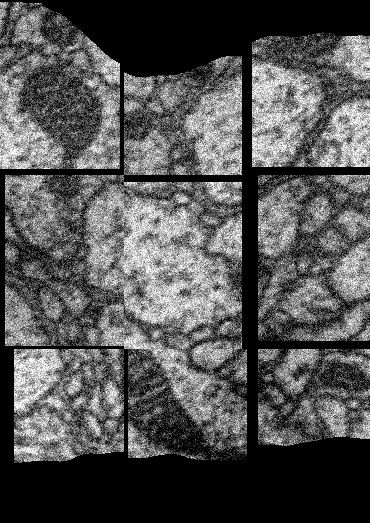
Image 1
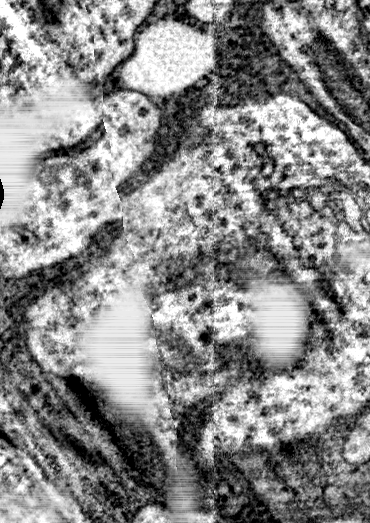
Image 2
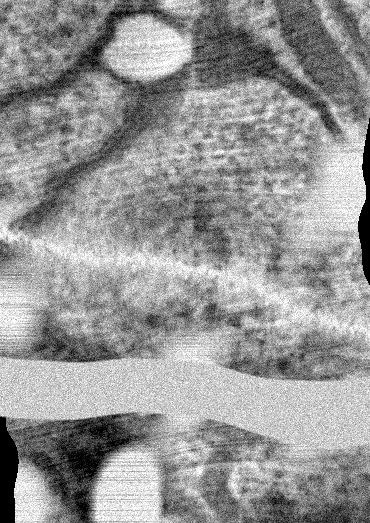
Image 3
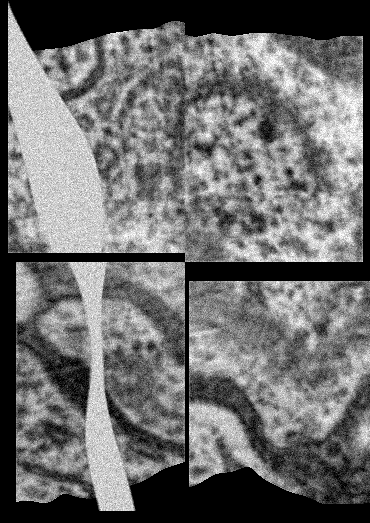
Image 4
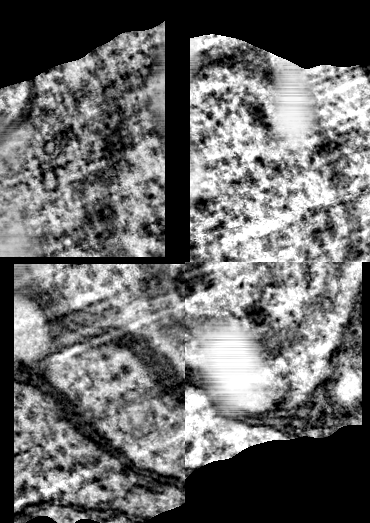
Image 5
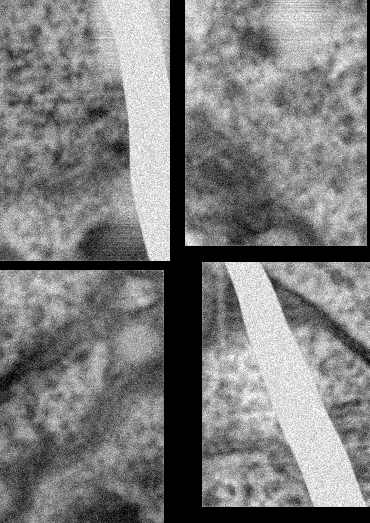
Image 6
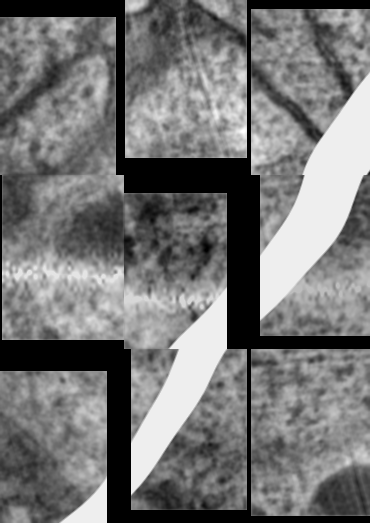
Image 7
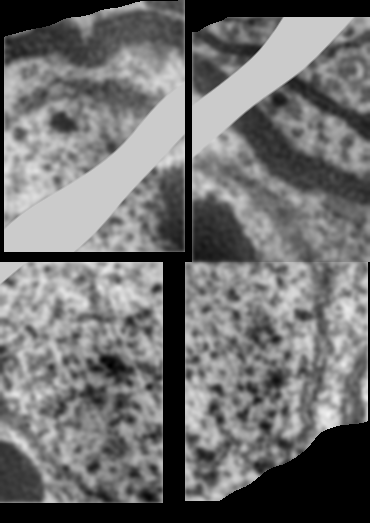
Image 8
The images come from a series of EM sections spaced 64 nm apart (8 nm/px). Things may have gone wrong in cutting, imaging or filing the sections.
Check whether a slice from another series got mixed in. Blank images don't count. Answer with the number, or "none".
1

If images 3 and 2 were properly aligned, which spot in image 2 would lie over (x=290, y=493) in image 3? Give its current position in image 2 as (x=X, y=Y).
(x=263, y=444)

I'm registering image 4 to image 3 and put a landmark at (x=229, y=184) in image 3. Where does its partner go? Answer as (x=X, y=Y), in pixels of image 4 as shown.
(x=153, y=186)

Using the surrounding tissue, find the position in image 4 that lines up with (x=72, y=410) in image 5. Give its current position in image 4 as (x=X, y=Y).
(x=47, y=369)

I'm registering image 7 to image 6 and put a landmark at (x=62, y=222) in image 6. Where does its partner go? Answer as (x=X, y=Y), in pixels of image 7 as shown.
(x=300, y=477)

